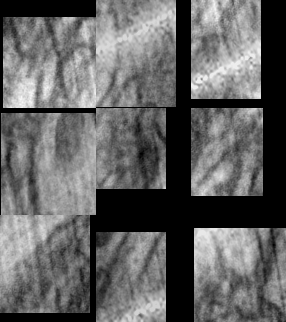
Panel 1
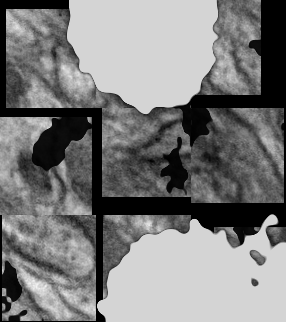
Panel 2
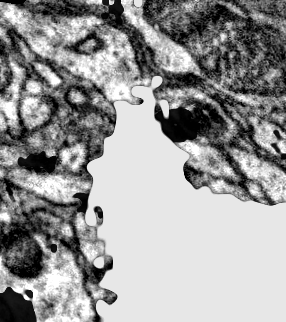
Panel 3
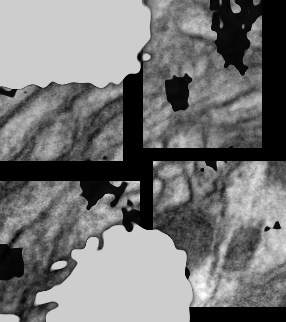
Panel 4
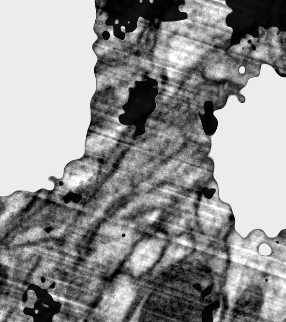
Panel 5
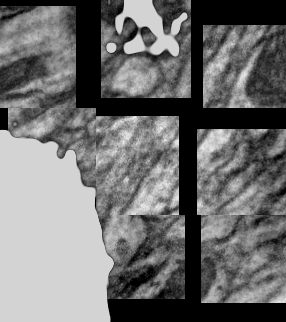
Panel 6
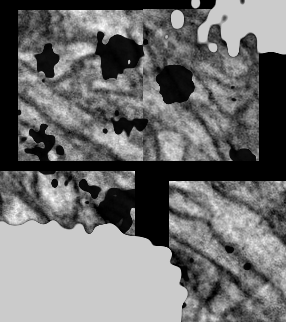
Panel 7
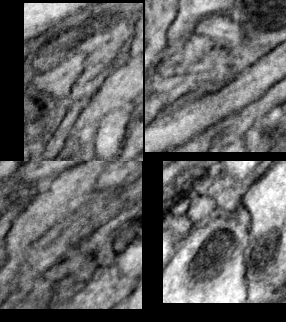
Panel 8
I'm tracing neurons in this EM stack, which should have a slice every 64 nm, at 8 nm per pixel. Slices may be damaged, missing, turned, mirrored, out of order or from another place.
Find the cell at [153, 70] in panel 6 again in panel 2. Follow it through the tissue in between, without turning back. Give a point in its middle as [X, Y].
[78, 78]

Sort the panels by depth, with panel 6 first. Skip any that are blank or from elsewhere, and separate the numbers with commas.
6, 1, 8, 7, 2, 4, 5, 3

